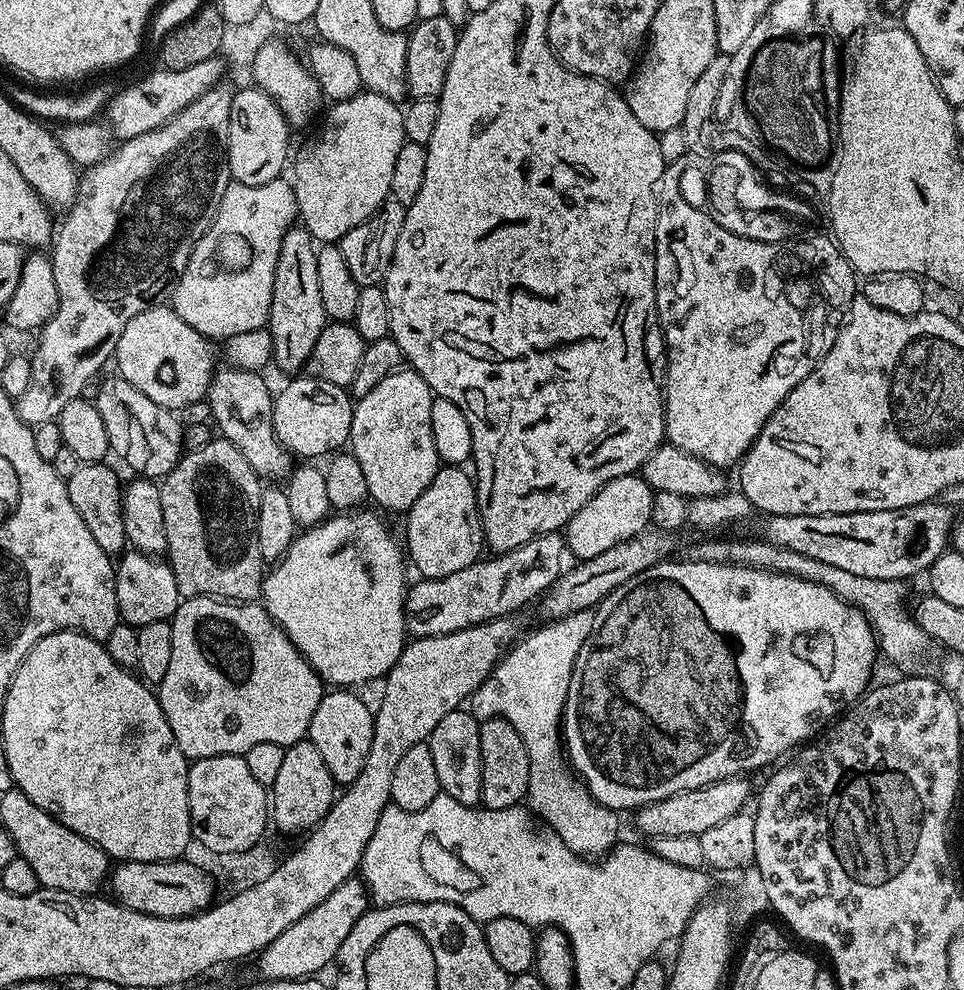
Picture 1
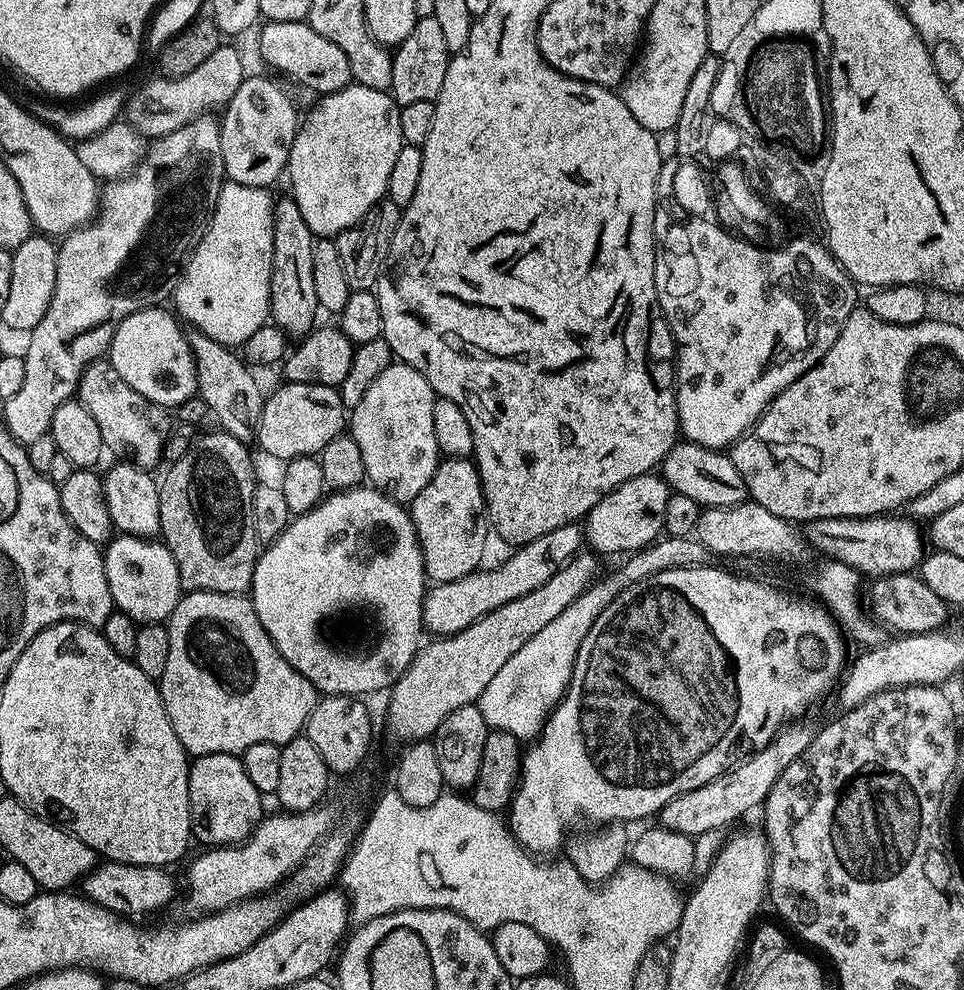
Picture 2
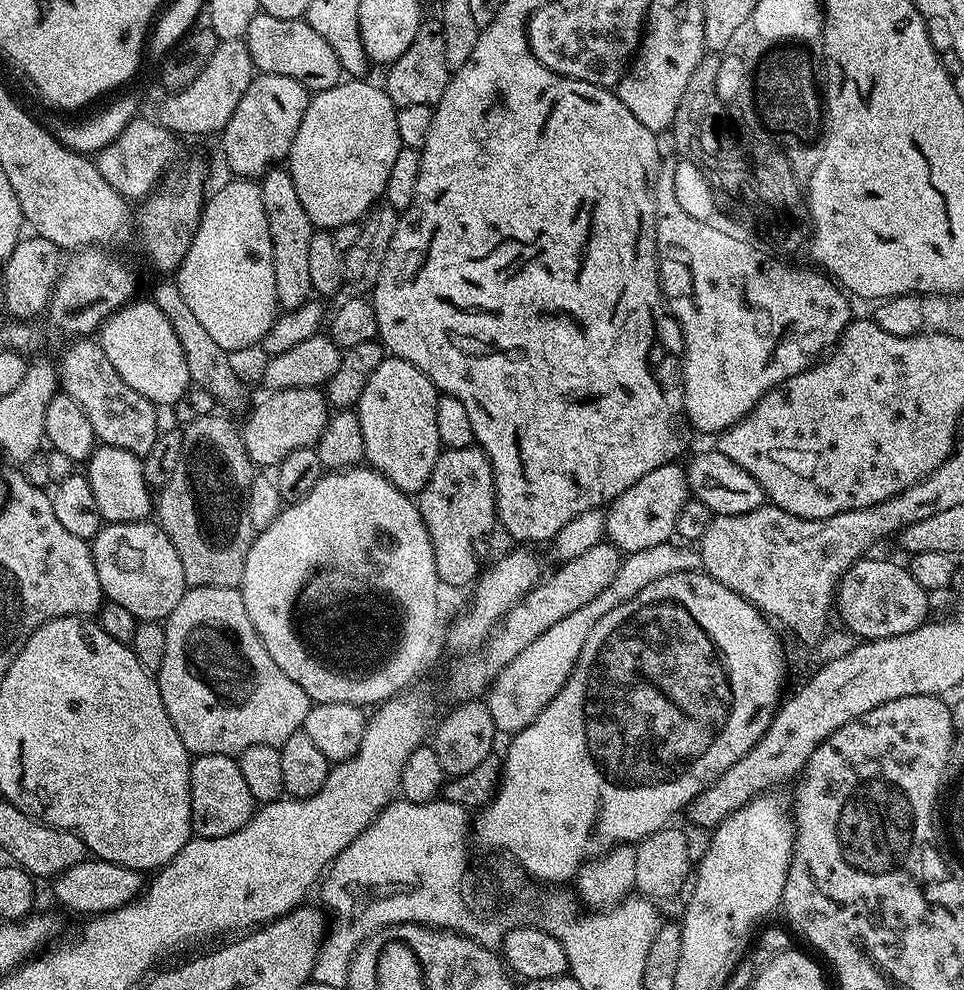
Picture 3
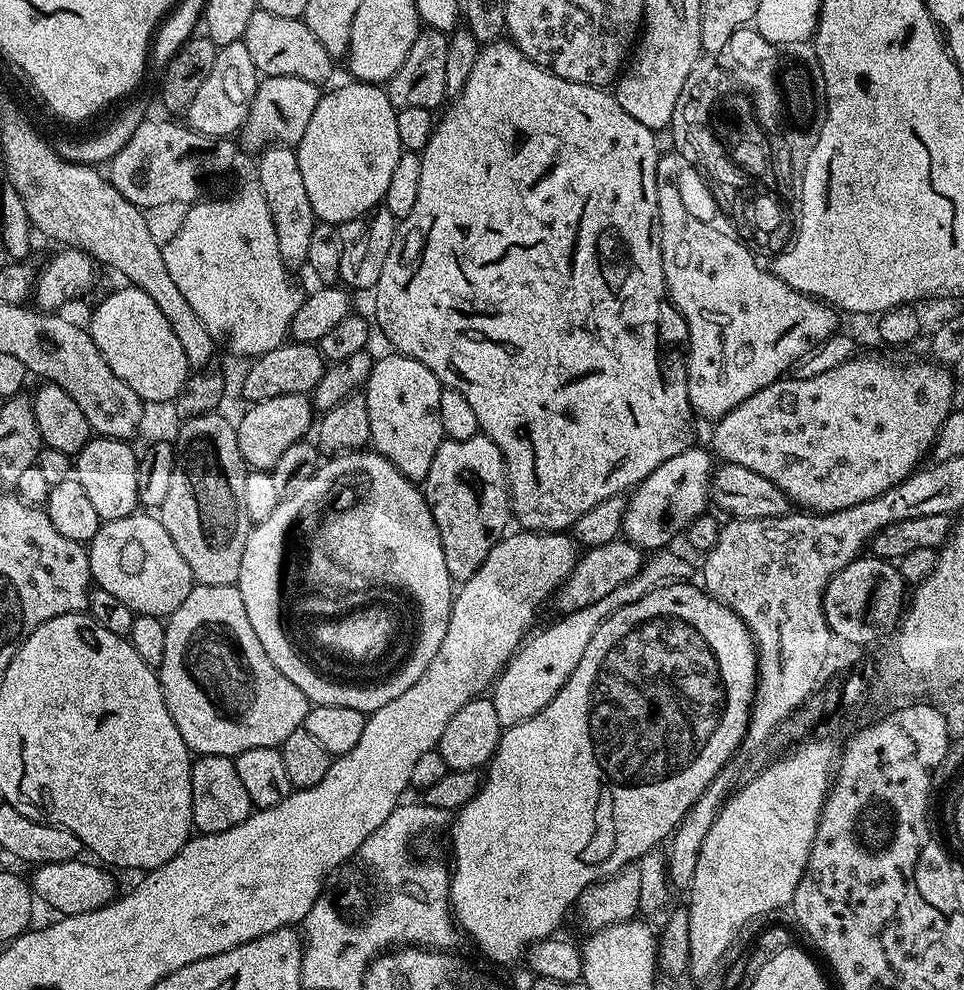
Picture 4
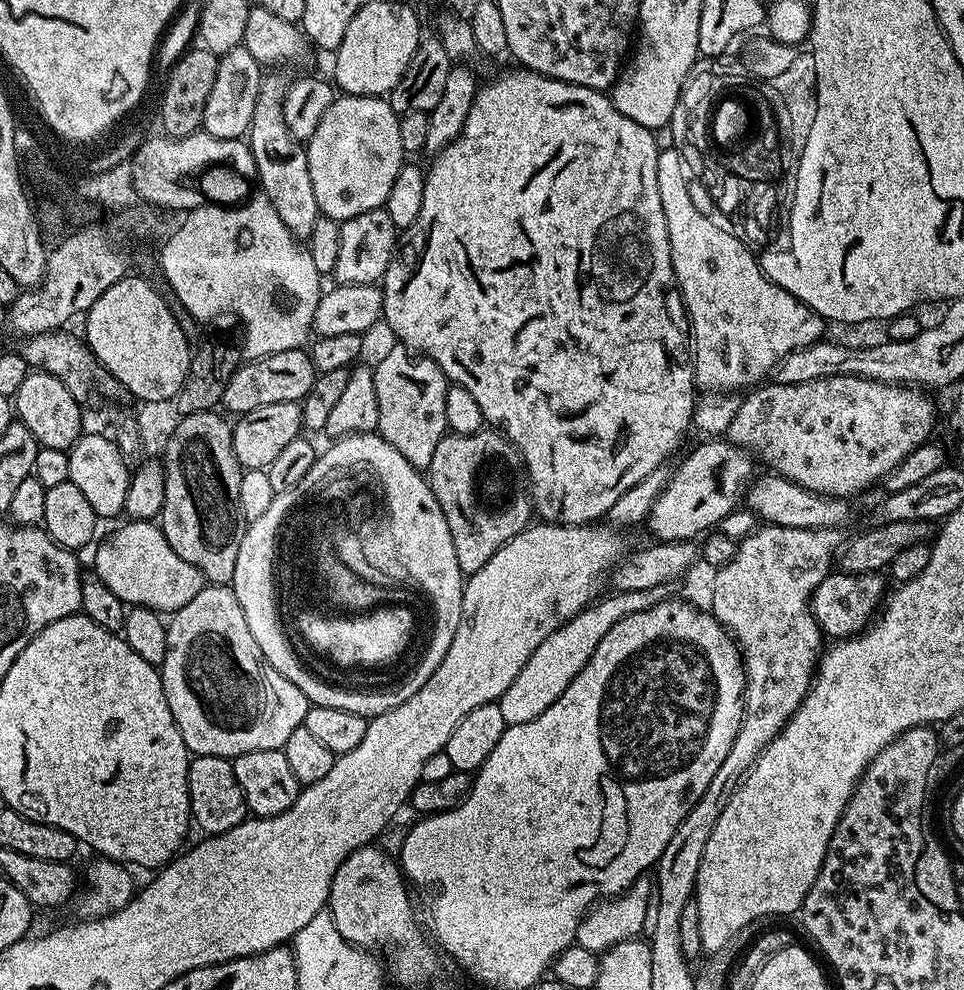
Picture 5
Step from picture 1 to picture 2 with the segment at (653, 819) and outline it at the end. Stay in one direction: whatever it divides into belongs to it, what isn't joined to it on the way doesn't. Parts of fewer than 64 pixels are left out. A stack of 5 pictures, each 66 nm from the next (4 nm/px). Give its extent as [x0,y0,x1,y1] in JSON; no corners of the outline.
[658,722,814,838]

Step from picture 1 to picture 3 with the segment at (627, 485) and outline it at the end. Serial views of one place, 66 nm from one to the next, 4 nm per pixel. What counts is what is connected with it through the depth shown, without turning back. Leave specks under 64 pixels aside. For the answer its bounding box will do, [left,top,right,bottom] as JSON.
[604,462,689,554]

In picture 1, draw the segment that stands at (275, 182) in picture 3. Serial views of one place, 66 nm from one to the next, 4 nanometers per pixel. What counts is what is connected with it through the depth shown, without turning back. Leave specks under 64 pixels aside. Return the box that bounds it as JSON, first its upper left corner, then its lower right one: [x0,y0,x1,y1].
[266,226,326,374]

